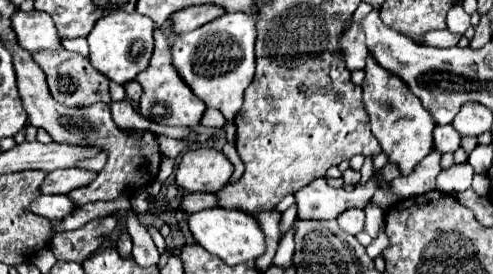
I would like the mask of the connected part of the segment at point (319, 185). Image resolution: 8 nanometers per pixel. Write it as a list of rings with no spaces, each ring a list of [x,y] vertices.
[[[319,178],[293,194],[297,204],[297,218],[331,220],[349,208],[365,208],[365,202],[373,196],[375,190],[375,180],[369,180],[365,186],[355,186],[351,192],[345,188],[329,188],[325,178]]]

